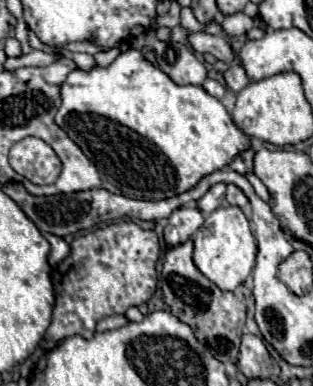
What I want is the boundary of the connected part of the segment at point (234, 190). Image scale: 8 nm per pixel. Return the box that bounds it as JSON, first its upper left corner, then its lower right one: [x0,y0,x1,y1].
[226,185,248,207]

